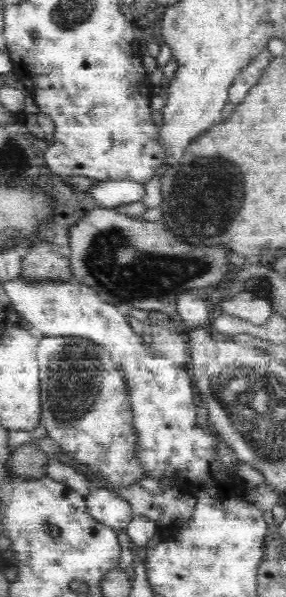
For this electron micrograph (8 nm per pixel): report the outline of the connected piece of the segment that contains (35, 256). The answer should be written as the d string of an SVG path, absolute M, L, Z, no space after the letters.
M45 241L30 247L32 250L21 260L22 279L28 279L30 283L41 280L74 281L69 260L54 252Z

